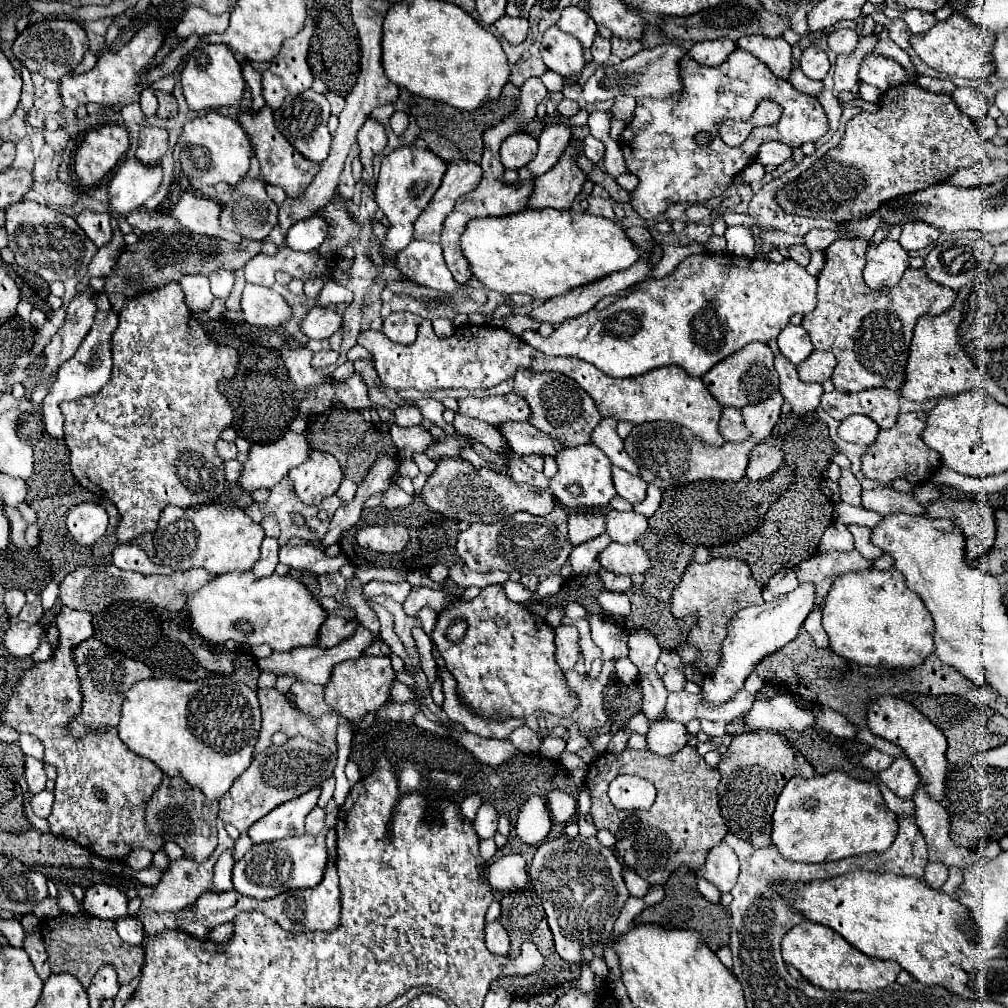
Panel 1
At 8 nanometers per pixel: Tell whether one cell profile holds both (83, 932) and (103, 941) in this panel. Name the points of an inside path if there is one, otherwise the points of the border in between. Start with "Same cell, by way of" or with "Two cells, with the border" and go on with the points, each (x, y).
Same cell, by way of (93, 936)

